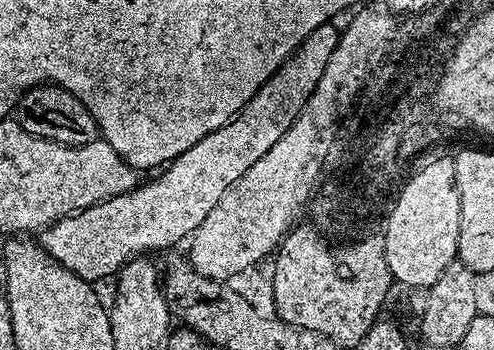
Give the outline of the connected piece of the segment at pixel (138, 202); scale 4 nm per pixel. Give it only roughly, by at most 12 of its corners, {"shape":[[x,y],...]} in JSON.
{"shape":[[322,23],[151,183],[58,219],[81,279],[189,240],[296,121],[336,49]]}

